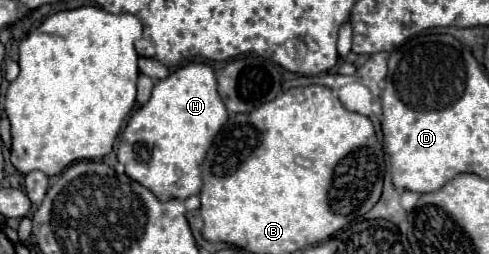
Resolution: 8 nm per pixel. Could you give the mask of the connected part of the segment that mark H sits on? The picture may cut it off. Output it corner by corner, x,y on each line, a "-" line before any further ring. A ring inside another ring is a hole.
191,61
173,71
167,79
157,81
147,105
139,107
119,139
117,157
133,155
125,163
125,173
151,189
159,201
187,199
201,191
199,163
227,121
227,109
217,91
214,69
205,62

